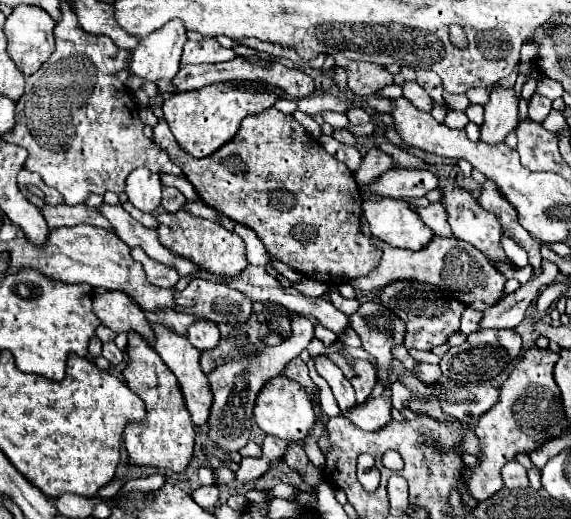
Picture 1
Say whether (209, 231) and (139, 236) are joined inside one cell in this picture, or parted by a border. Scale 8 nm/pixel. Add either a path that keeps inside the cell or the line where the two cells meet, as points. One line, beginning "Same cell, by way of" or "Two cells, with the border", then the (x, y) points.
Two cells, with the border (156, 229), (159, 242), (164, 247), (167, 247), (174, 255), (191, 259), (191, 262), (194, 262), (199, 268)

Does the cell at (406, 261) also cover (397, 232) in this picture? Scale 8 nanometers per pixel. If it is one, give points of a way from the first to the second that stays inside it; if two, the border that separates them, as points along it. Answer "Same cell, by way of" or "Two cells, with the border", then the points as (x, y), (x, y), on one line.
Two cells, with the border (370, 228), (372, 235), (376, 239), (382, 240), (395, 248), (416, 252), (423, 250), (430, 243)

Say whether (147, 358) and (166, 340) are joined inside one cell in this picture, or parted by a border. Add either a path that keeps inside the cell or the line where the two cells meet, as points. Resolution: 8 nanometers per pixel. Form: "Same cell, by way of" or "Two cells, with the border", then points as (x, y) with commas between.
Two cells, with the border (154, 345), (155, 350), (168, 366), (168, 369), (175, 374), (176, 381), (179, 381), (184, 399)

